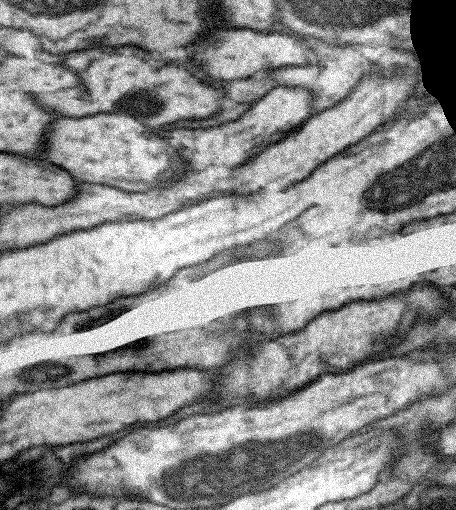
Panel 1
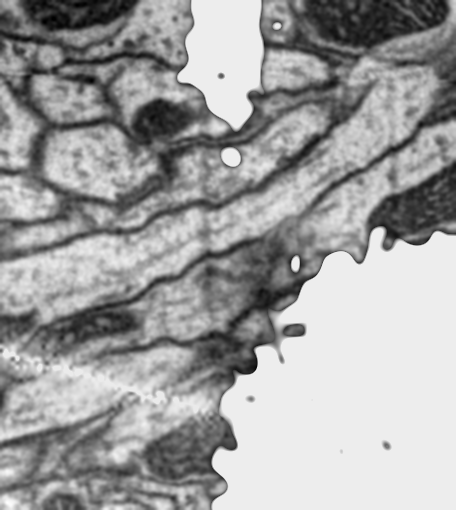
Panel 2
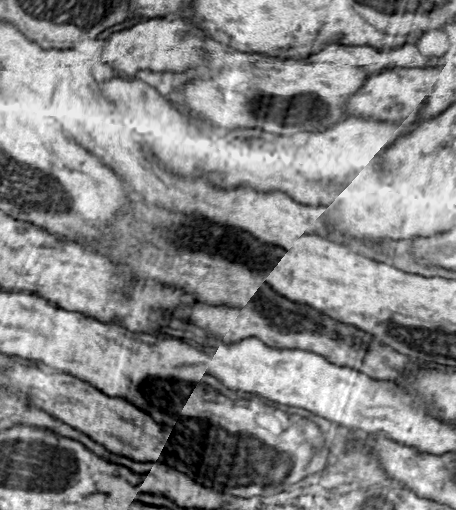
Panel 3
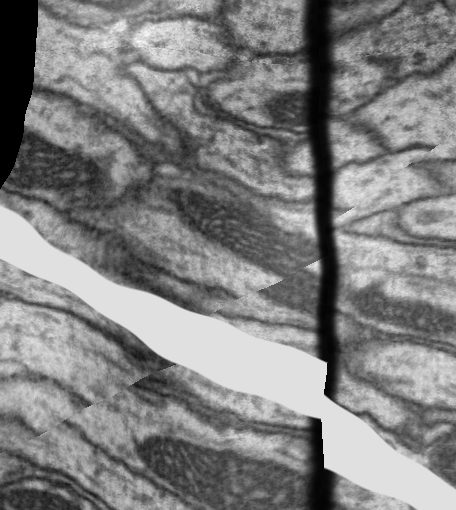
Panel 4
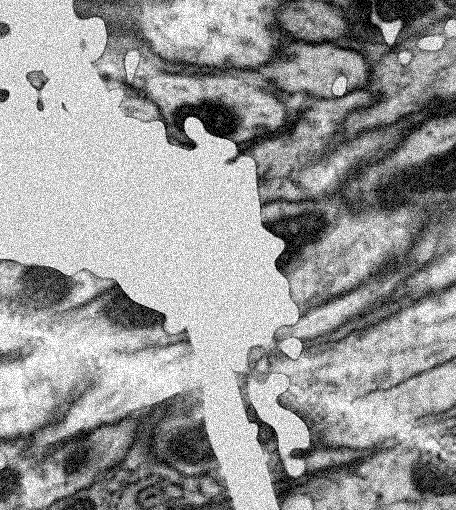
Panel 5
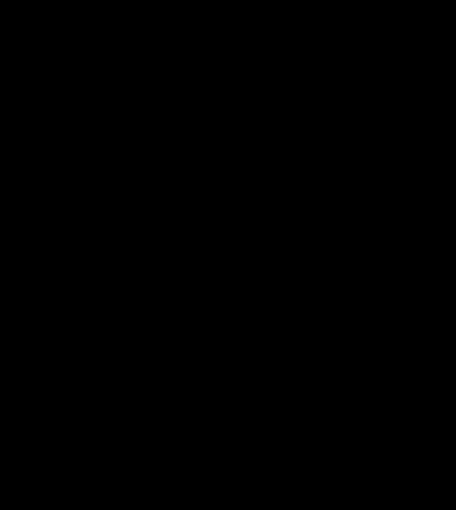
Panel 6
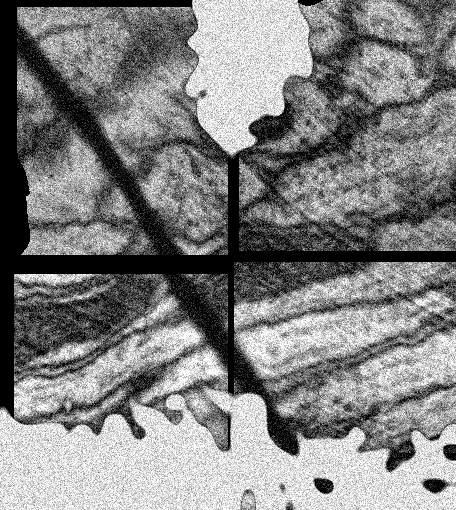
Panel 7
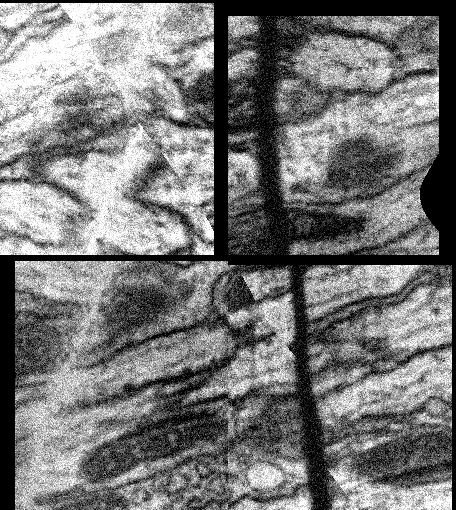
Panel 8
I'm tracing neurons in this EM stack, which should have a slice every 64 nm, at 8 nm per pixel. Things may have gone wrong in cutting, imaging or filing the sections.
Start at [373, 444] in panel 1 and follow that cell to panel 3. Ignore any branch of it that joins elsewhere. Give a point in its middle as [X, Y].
[117, 424]

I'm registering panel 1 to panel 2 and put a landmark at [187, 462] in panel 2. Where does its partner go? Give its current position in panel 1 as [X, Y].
[198, 489]

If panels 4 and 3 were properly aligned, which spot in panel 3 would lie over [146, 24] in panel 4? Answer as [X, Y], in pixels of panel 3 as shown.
[105, 37]

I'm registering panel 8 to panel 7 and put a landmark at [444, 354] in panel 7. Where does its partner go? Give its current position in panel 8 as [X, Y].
[421, 314]

